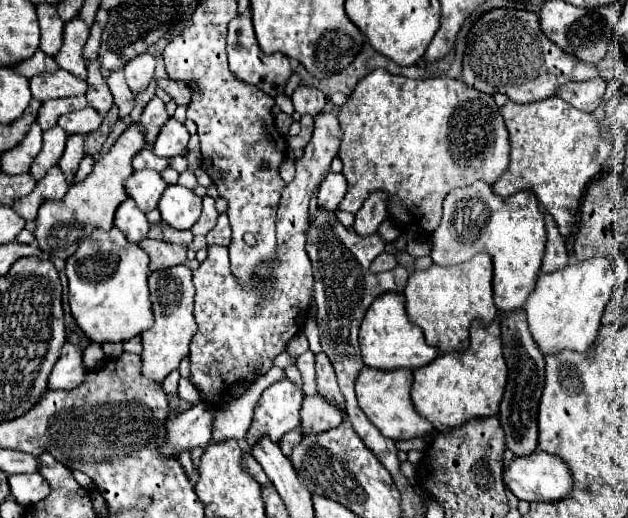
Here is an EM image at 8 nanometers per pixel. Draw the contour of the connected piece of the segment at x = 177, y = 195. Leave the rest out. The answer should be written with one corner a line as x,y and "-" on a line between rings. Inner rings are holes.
175,184
165,188
157,208
169,226
177,230
189,230
201,216
201,198
189,188

